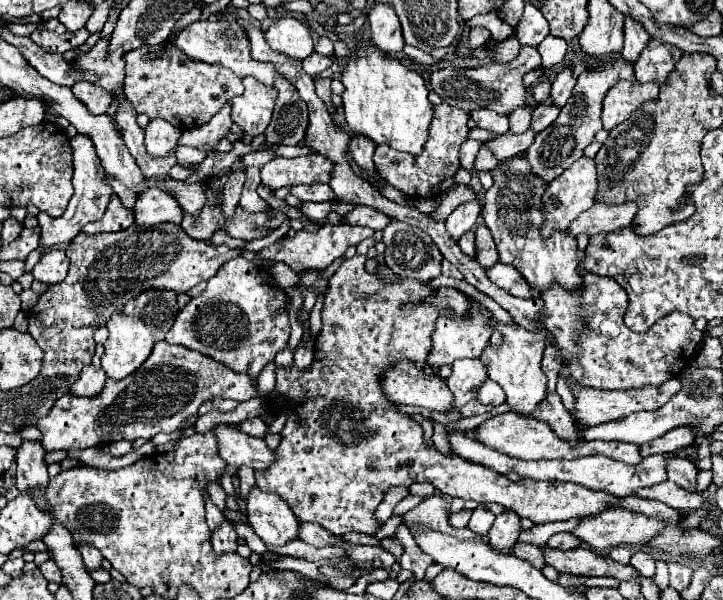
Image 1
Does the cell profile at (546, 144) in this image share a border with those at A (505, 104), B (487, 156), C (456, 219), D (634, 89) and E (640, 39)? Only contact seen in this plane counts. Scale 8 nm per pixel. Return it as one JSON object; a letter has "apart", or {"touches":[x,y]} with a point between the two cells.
{"A":"apart","B":"apart","C":"apart","D":{"touches":[606,94]},"E":{"touches":[626,59]}}

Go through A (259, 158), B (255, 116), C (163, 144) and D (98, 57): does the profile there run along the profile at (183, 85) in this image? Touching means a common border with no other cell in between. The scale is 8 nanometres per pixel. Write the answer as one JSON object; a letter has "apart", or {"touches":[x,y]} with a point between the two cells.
{"A":"apart","B":{"touches":[241,91]},"C":{"touches":[167,121]},"D":{"touches":[123,68]}}

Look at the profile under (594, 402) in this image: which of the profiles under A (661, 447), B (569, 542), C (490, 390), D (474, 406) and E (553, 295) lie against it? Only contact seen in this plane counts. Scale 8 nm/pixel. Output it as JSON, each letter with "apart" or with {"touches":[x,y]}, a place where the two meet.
{"A":"apart","B":"apart","C":"apart","D":"apart","E":{"touches":[605,389]}}

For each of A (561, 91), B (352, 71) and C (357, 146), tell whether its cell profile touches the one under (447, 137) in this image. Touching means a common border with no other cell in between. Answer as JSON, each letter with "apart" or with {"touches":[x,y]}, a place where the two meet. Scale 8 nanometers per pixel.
{"A":"apart","B":{"touches":[422,146]},"C":{"touches":[372,157]}}

